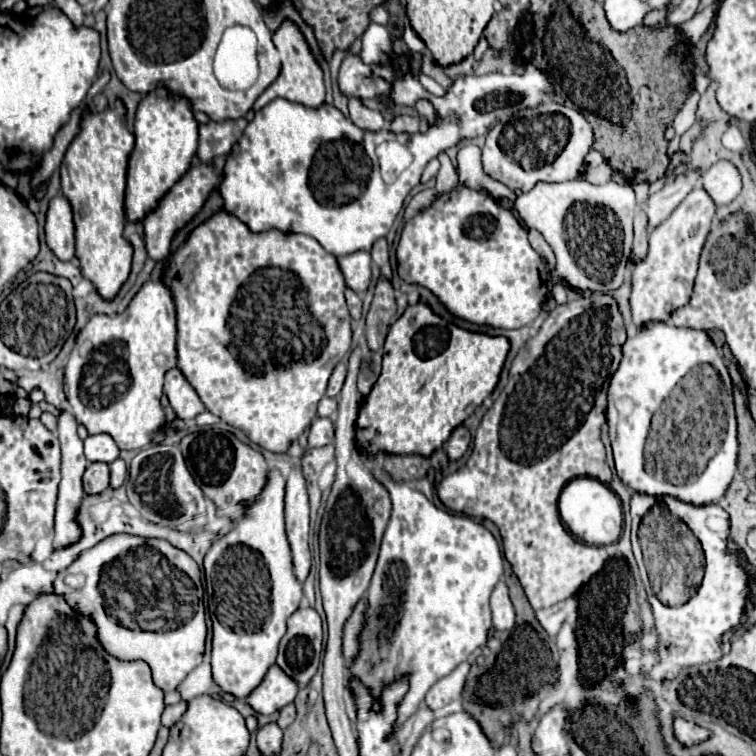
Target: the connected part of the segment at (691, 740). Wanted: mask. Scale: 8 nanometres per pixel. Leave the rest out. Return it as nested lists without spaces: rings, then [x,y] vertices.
[[[680,714],[674,716],[672,726],[674,726],[674,736],[682,746],[694,746],[694,744],[700,744],[712,736],[712,732],[708,728],[698,726]]]

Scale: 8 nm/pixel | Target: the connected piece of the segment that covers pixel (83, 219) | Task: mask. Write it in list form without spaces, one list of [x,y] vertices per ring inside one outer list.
[[[116,100],[102,112],[92,112],[90,108],[84,110],[80,120],[80,132],[68,146],[64,160],[62,160],[62,194],[70,200],[74,210],[74,224],[76,224],[76,258],[80,260],[82,274],[92,280],[98,294],[106,300],[114,298],[120,286],[126,282],[132,264],[132,246],[124,240],[124,188],[126,188],[126,166],[128,156],[134,148],[134,134],[124,124],[126,108],[122,100]]]

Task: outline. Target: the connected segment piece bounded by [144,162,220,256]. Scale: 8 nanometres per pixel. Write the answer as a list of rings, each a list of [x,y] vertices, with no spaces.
[[[198,162],[196,166],[192,166],[186,176],[174,184],[174,188],[162,198],[160,206],[146,216],[144,220],[144,232],[146,232],[146,252],[148,256],[168,256],[170,252],[170,242],[172,236],[176,234],[176,230],[180,230],[186,222],[190,222],[194,218],[194,214],[202,208],[202,204],[206,202],[208,194],[220,184],[220,174],[214,172],[214,168],[210,164],[202,164]]]

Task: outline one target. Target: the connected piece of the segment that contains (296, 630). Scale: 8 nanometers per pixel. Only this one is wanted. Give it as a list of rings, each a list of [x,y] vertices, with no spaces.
[[[298,608],[288,618],[288,632],[284,634],[284,638],[280,642],[280,652],[278,652],[276,664],[288,676],[292,676],[298,684],[308,684],[320,666],[320,656],[322,656],[322,622],[320,622],[320,616],[314,608]]]

